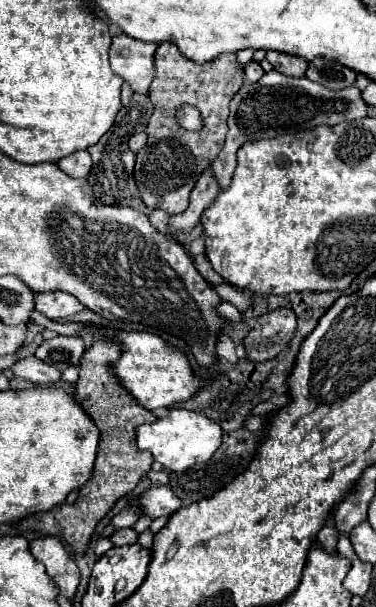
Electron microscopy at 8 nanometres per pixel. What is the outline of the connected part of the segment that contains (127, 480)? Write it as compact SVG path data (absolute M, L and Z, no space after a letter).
M97 338L81 356L79 362L79 380L75 386L75 396L83 410L95 420L101 436L99 436L99 450L97 450L97 460L95 460L95 470L93 478L79 490L79 498L75 504L61 504L53 508L51 512L31 516L27 520L21 520L17 526L21 530L35 528L41 534L51 534L59 536L65 540L75 554L83 554L85 546L89 544L89 538L97 526L97 522L113 508L113 504L129 494L141 480L145 472L152 469L153 455L147 450L139 450L135 444L135 430L139 424L145 422L155 422L157 416L149 410L145 410L117 380L117 374L113 370L115 360L119 360L123 352L123 346L113 340L103 340Z

